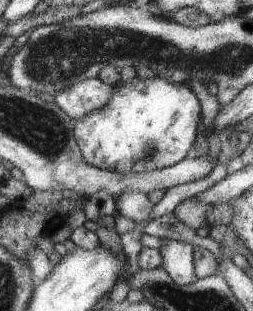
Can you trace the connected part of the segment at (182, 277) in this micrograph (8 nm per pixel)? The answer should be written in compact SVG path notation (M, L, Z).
M165 240L166 247L161 250L164 256L164 269L178 285L192 285L198 281L196 273L195 247L191 244Z

